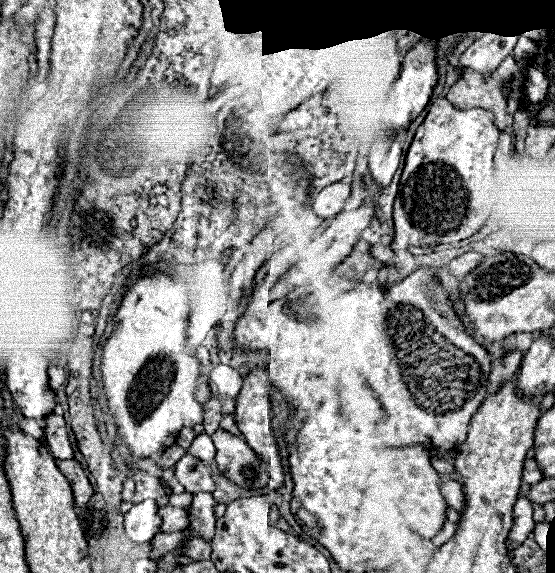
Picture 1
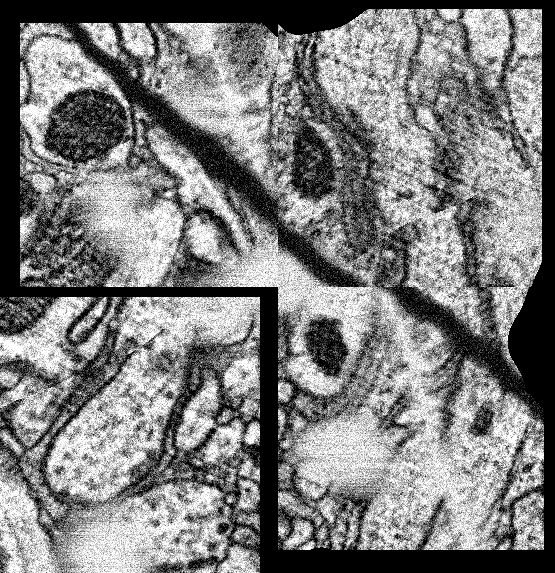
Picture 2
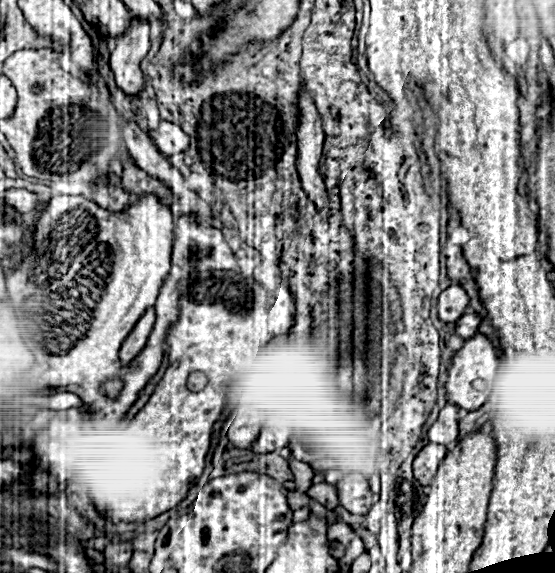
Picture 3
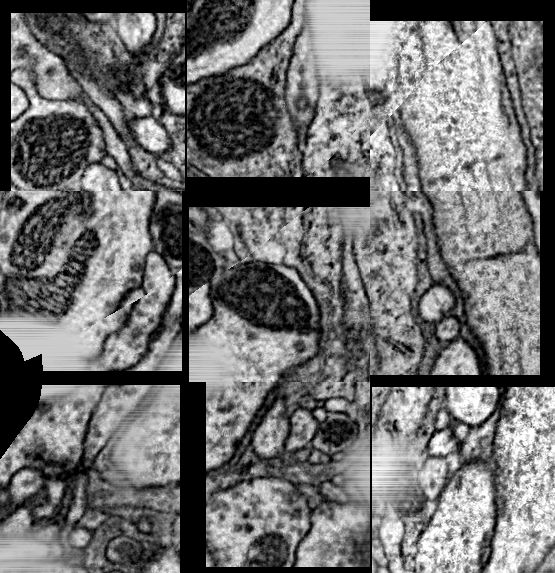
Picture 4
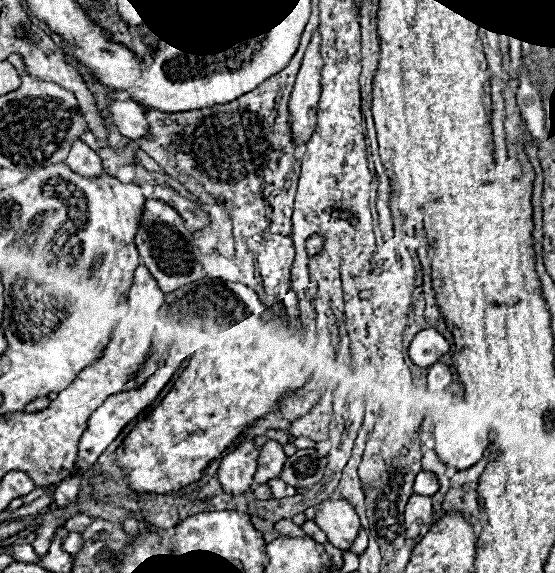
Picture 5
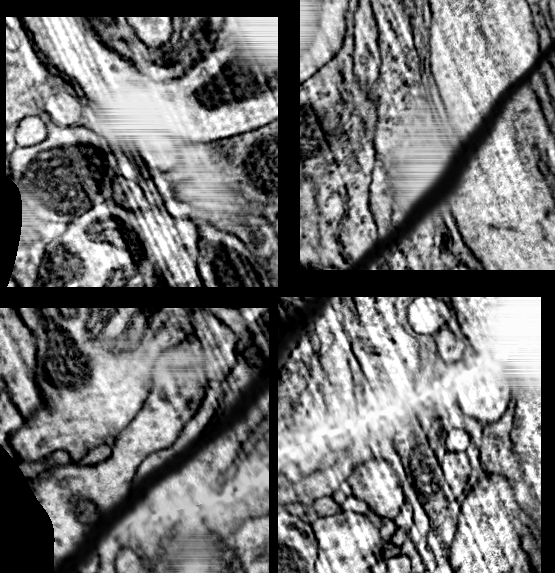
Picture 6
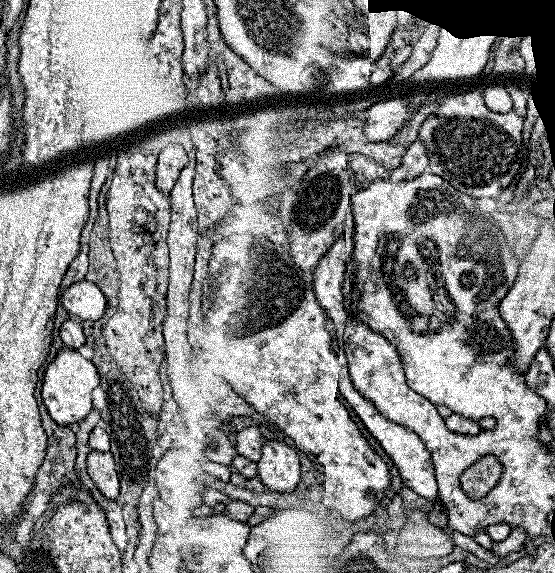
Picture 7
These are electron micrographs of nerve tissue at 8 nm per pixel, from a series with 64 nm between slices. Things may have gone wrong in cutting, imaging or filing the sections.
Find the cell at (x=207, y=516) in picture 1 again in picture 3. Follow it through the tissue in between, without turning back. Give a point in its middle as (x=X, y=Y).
(x=304, y=473)

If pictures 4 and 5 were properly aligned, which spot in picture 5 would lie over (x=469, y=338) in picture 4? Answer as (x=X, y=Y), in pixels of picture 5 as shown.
(x=461, y=385)

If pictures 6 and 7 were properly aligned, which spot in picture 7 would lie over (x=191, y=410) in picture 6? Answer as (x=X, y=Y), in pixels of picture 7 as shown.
(x=361, y=389)

